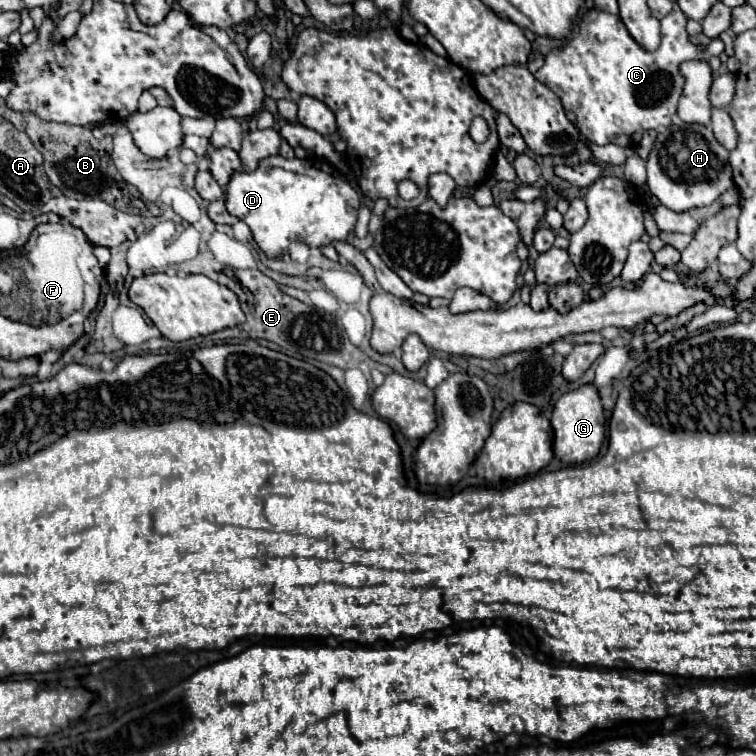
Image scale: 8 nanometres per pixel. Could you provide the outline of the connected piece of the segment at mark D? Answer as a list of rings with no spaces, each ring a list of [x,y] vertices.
[[[273,155],[261,159],[255,171],[235,171],[225,187],[225,205],[227,211],[241,221],[245,221],[257,245],[267,257],[279,257],[287,253],[287,245],[293,241],[303,241],[311,247],[329,245],[337,239],[347,239],[357,221],[359,211],[359,193],[351,187],[351,183],[341,177],[337,167],[321,159],[283,159],[281,155]]]

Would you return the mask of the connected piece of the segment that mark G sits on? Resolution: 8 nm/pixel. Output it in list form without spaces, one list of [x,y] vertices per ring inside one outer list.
[[[587,383],[575,391],[561,395],[551,415],[551,427],[553,427],[553,451],[561,461],[585,463],[595,459],[605,439],[605,409],[597,387],[593,383]]]

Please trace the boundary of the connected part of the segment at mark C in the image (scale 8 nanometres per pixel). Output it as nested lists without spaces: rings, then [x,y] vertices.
[[[591,7],[581,18],[575,35],[563,47],[551,49],[535,77],[555,91],[567,109],[577,113],[583,137],[597,145],[633,143],[633,135],[641,139],[647,129],[671,125],[671,113],[677,109],[683,89],[679,63],[723,53],[721,39],[713,39],[707,51],[699,51],[687,37],[685,21],[687,17],[681,11],[663,17],[661,45],[649,53],[629,37],[619,15]]]

